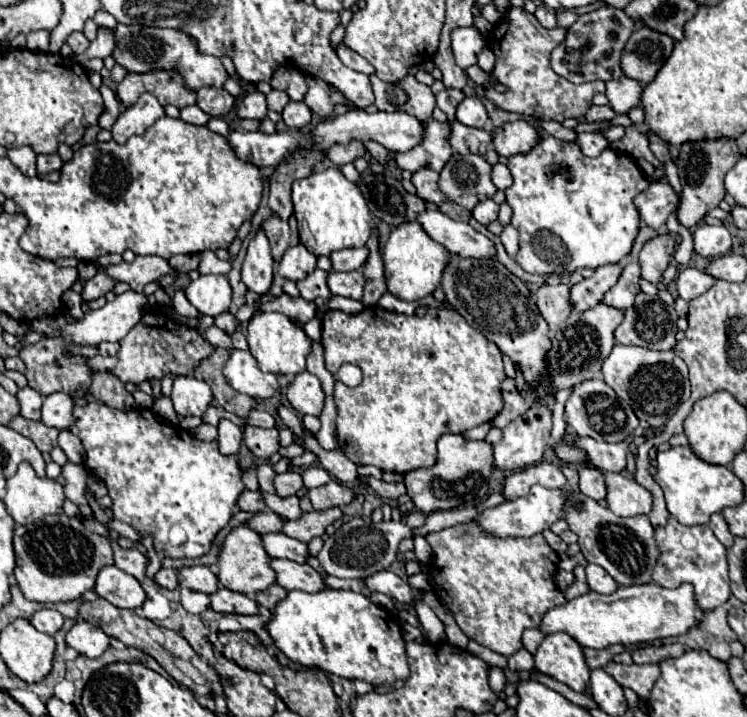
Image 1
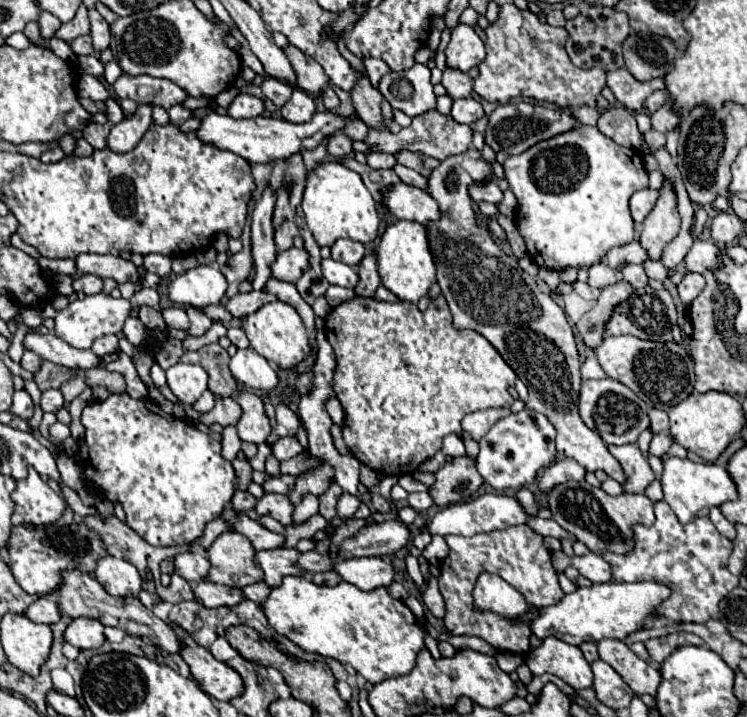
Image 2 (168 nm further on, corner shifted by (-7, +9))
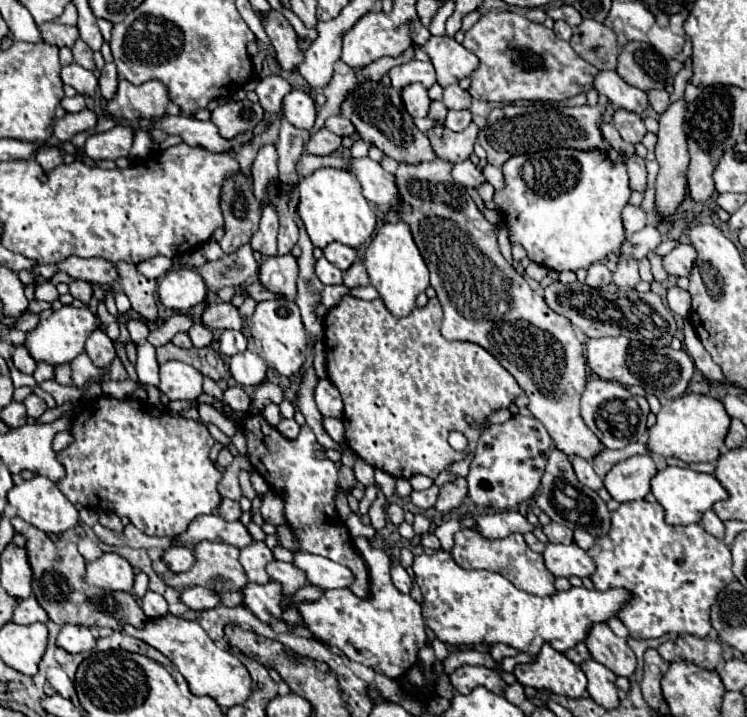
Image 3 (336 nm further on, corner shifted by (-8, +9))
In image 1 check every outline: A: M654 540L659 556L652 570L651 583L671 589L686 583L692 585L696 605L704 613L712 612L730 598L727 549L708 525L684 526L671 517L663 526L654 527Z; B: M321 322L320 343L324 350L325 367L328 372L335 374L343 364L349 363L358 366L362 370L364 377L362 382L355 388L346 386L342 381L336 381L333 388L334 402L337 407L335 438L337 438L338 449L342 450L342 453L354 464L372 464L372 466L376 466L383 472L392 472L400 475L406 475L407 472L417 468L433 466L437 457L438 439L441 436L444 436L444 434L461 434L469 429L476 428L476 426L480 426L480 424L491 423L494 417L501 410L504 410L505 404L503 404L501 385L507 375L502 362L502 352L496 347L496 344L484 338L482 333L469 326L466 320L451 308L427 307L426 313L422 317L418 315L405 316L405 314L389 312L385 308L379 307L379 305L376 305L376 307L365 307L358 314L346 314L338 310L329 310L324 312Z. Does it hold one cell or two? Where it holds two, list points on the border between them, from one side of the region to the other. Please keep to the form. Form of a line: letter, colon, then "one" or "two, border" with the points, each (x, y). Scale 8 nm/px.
A: one
B: one

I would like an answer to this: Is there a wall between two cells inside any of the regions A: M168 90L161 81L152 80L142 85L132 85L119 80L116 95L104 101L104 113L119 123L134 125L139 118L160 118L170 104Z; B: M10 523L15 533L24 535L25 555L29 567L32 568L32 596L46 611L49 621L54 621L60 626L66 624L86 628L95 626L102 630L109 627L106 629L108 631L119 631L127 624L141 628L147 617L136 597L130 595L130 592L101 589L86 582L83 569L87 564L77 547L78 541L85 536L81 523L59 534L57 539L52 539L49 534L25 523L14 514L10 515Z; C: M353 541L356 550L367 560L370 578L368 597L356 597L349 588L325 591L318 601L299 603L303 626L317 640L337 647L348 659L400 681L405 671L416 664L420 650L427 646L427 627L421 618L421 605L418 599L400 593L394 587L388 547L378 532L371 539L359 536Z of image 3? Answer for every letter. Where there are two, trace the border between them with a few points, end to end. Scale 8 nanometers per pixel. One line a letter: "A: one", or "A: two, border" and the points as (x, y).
A: one
B: one
C: one

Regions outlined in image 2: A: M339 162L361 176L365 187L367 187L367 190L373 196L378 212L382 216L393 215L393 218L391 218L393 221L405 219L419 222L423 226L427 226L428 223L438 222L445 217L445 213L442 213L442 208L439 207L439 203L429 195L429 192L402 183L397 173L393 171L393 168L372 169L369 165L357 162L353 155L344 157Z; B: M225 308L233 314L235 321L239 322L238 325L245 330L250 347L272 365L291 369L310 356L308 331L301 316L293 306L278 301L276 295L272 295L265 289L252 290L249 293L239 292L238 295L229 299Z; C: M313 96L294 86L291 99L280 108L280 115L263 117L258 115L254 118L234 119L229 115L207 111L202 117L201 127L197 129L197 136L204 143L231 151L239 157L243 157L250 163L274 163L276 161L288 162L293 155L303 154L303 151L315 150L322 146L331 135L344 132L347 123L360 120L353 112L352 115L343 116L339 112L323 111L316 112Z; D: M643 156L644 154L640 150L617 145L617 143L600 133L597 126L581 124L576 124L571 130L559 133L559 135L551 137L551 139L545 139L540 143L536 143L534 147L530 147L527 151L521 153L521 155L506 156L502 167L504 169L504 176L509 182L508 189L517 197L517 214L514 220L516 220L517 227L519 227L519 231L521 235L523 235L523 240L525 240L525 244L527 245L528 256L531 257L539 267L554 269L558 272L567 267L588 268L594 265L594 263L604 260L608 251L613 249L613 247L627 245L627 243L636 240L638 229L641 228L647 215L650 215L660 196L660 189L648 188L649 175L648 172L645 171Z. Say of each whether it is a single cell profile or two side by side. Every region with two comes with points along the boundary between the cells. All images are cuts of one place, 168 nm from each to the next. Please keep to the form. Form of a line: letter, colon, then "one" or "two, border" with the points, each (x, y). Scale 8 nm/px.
A: two, border (400, 182), (397, 182), (384, 196), (382, 204), (386, 208), (387, 214)
B: two, border (276, 300), (263, 304), (238, 321)
C: two, border (316, 112), (304, 122), (292, 122), (278, 116)
D: two, border (647, 187), (639, 188), (628, 199), (631, 218), (637, 229)

